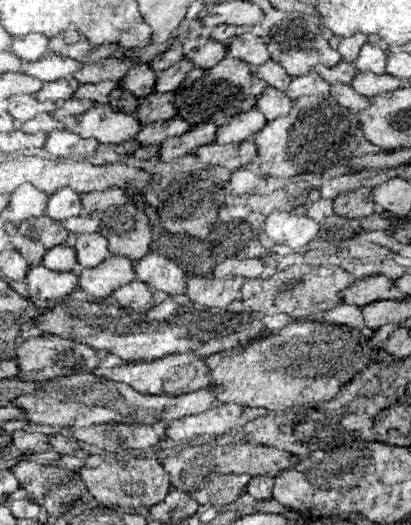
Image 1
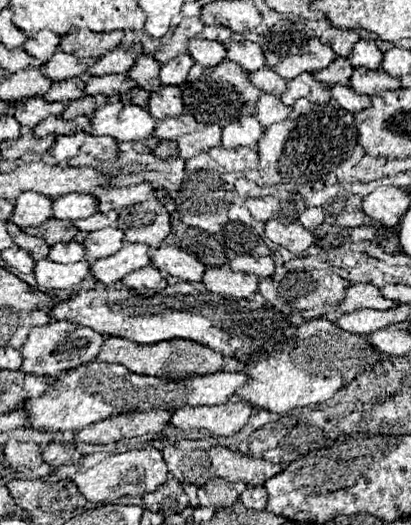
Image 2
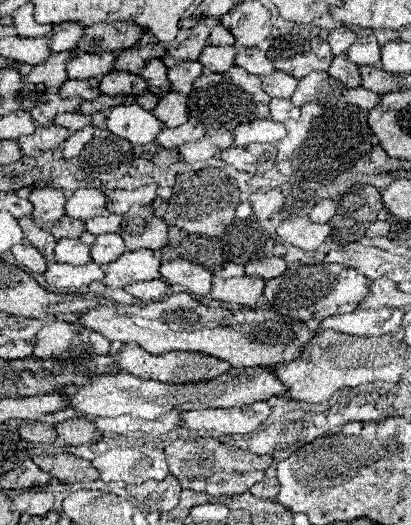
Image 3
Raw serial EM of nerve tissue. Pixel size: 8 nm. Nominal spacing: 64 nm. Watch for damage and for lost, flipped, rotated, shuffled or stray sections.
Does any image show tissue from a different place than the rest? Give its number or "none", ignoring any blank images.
none

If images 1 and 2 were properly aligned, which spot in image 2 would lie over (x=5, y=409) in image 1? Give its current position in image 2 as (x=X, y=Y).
(x=0, y=415)

